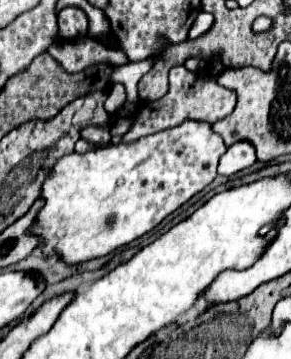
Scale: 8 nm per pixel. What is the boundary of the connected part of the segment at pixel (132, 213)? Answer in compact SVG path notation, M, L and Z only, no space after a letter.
M186 119L184 123L180 123L180 125L176 125L176 127L170 127L170 129L164 129L164 131L158 131L158 133L154 133L154 135L146 135L146 137L142 137L142 139L136 139L136 141L132 141L132 143L120 143L120 145L106 145L106 147L100 147L100 149L94 149L94 151L88 151L86 155L78 155L78 153L72 153L72 155L66 155L66 157L62 157L56 165L54 165L54 171L52 171L52 175L46 179L46 183L42 185L42 197L46 199L46 205L40 209L40 213L38 213L38 223L36 223L36 229L34 229L34 233L38 233L44 241L42 241L42 245L46 243L46 241L54 241L54 249L56 249L56 253L66 261L66 263L82 263L82 261L88 261L88 259L94 259L94 257L102 257L102 255L108 255L108 253L112 253L114 249L118 249L118 247L122 247L122 245L126 245L126 243L130 243L130 241L134 241L134 239L138 239L140 235L144 235L144 233L148 233L150 229L154 229L166 215L170 215L172 211L176 211L182 203L186 203L192 195L196 195L198 191L202 191L214 177L216 177L216 167L218 167L218 159L220 159L220 155L226 151L226 145L224 145L224 141L222 141L222 137L218 135L218 133L214 133L212 131L212 125L210 123L206 123L206 121L192 121L192 119Z

